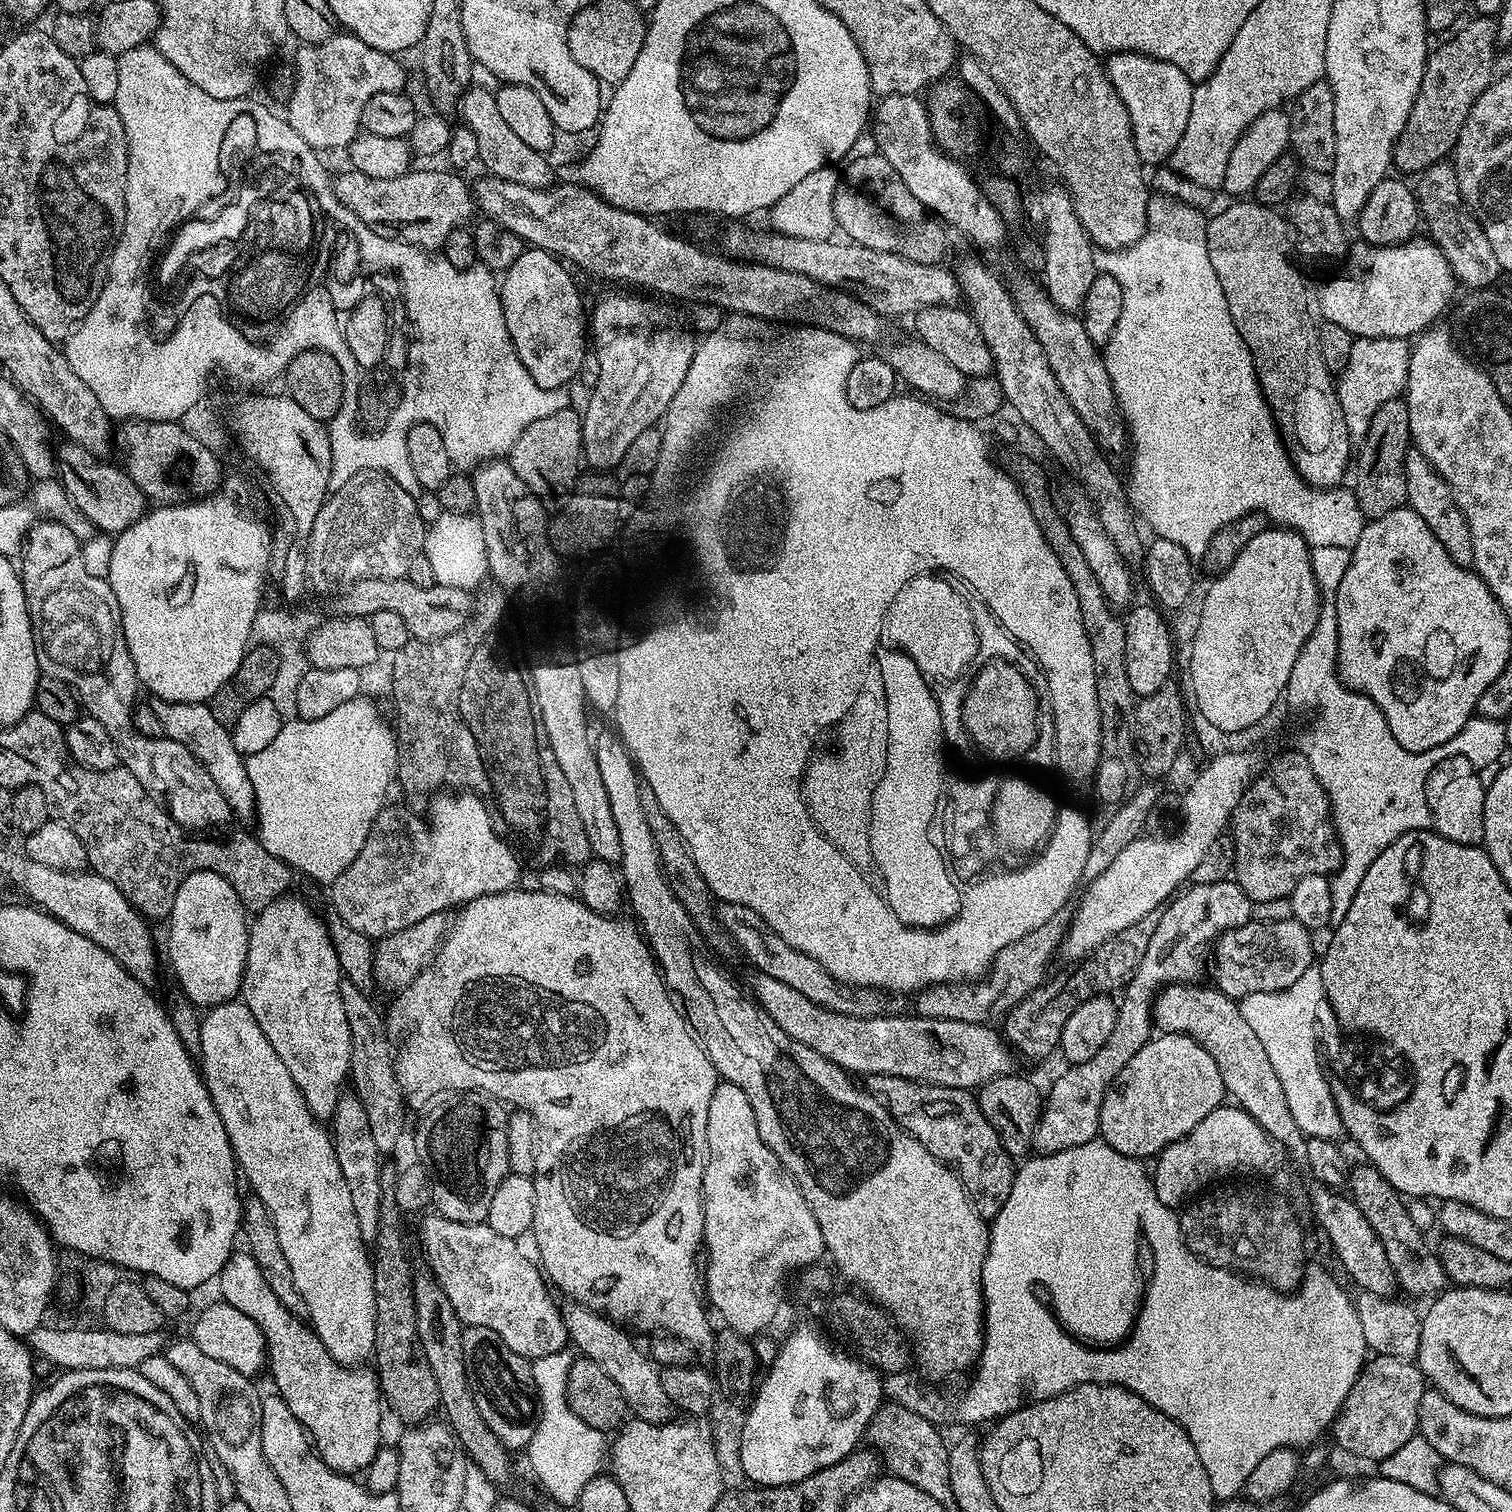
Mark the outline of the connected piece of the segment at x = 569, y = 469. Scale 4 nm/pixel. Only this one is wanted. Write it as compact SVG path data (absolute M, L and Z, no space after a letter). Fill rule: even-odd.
M569 406L566 410L558 410L557 413L550 414L549 417L538 418L533 425L522 430L521 437L512 447L510 463L514 474L518 474L522 482L526 482L529 490L545 506L556 503L559 505L573 495L581 479L583 446L584 421L581 413L577 409L575 412L575 407Z

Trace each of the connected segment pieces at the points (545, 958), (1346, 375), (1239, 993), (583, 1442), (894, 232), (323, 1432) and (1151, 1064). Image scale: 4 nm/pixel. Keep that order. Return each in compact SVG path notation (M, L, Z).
M520 891L493 892L491 896L479 896L463 905L458 912L460 917L457 920L455 917L432 963L425 972L418 974L418 978L414 978L414 982L399 989L397 996L400 997L393 1002L392 1009L387 1010L388 1037L394 1049L398 1086L404 1103L409 1109L424 1110L441 1094L453 1090L475 1090L505 1105L525 1108L536 1120L539 1132L536 1169L531 1175L534 1182L534 1222L530 1236L536 1239L536 1248L540 1251L538 1264L543 1275L572 1296L570 1298L575 1303L584 1304L590 1311L598 1312L621 1326L633 1324L636 1328L656 1328L652 1330L688 1340L697 1353L707 1353L713 1347L714 1327L704 1313L706 1304L701 1289L700 1292L696 1289L695 1264L696 1251L701 1251L704 1239L702 1193L708 1150L706 1114L718 1083L716 1068L705 1054L704 1045L694 1035L687 1015L678 1007L673 993L665 984L648 941L631 919L618 920L595 912L575 895Z
M1356 338L1350 346L1350 358L1339 373L1336 393L1346 418L1346 430L1353 441L1363 441L1373 421L1374 414L1384 402L1399 397L1408 386L1410 370L1410 344L1398 338Z
M1251 919L1248 923L1224 932L1215 941L1216 965L1212 968L1215 987L1225 995L1239 998L1250 994L1277 992L1294 986L1308 968L1313 967L1318 948L1312 945L1313 933L1297 920L1266 922Z
M541 1383L538 1388L538 1395L540 1398L540 1421L534 1430L534 1438L528 1443L526 1449L528 1464L532 1467L533 1474L540 1479L541 1486L548 1491L547 1495L551 1499L565 1506L574 1506L578 1502L578 1498L582 1498L582 1489L586 1487L586 1482L590 1482L590 1478L601 1475L600 1463L603 1460L605 1463L606 1460L606 1436L594 1426L588 1426L570 1408L563 1387L551 1388L550 1385Z
M879 154L874 156L863 156L862 158L858 158L857 160L848 160L846 166L848 169L843 169L842 175L840 177L840 185L838 186L838 190L836 191L836 197L834 198L834 214L836 215L836 223L838 225L839 231L841 233L845 232L847 239L851 241L853 244L861 244L862 246L866 246L870 250L886 250L890 254L898 254L902 258L910 258L910 262L922 262L923 264L940 264L943 261L943 256L948 252L948 236L944 231L946 231L945 225L941 223L937 217L931 215L927 208L922 206L922 202L918 202L918 198L914 198L914 194L910 194L910 190L906 190L906 182L902 182L902 178L898 178L898 170L894 170L894 166L890 166L890 162L886 162L886 158Z
M246 1250L233 1251L232 1256L224 1263L218 1277L218 1285L223 1303L234 1306L234 1310L242 1310L246 1318L256 1323L262 1330L264 1343L268 1346L267 1371L272 1371L272 1380L276 1383L275 1391L290 1406L290 1414L298 1418L304 1425L309 1437L314 1441L314 1447L319 1452L322 1462L330 1466L330 1470L341 1474L360 1474L363 1468L371 1469L376 1463L376 1455L382 1446L380 1440L380 1404L382 1408L382 1393L380 1381L376 1379L375 1371L368 1366L352 1366L339 1364L322 1346L315 1332L301 1317L286 1310L282 1302L270 1290L266 1278L262 1278L262 1270L258 1270L258 1262Z
M1181 1032L1156 1034L1144 1043L1134 1058L1130 1058L1130 1062L1126 1062L1126 1066L1122 1066L1118 1078L1108 1087L1108 1093L1102 1102L1100 1136L1122 1154L1155 1158L1166 1146L1190 1134L1190 1130L1194 1130L1194 1126L1198 1126L1206 1114L1221 1107L1225 1103L1224 1096L1226 1100L1226 1077L1218 1074L1214 1058L1206 1054L1202 1045L1194 1042L1194 1038L1183 1036Z

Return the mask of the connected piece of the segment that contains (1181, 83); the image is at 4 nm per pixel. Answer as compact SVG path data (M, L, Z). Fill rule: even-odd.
M1113 52L1107 57L1106 71L1130 114L1130 126L1139 158L1145 164L1165 163L1181 141L1190 117L1194 84L1178 66L1141 52Z

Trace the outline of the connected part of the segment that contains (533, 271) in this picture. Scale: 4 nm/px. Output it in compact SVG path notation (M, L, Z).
M528 246L518 262L503 272L498 284L506 330L510 330L518 358L522 358L522 366L530 370L530 378L543 388L571 385L590 351L586 304L584 308L580 301L580 288L567 270L552 253Z

